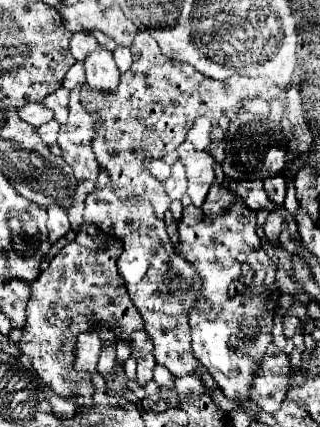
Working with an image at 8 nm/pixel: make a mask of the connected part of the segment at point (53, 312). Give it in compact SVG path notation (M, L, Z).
M81 225L75 241L67 243L55 259L51 259L49 269L45 269L39 279L31 285L31 299L27 303L27 325L19 339L19 349L31 359L33 369L59 397L75 397L76 409L92 408L93 381L89 371L75 371L75 349L77 335L85 331L95 331L107 327L115 331L117 339L133 349L137 359L137 385L145 387L153 379L153 367L157 365L153 355L153 341L145 331L143 317L131 303L123 277L117 271L117 259L123 251L123 243L115 237Z

